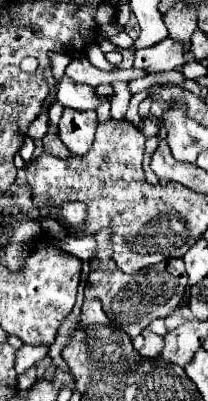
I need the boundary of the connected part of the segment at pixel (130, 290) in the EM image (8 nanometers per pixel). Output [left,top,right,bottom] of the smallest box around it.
[84,231,188,337]

